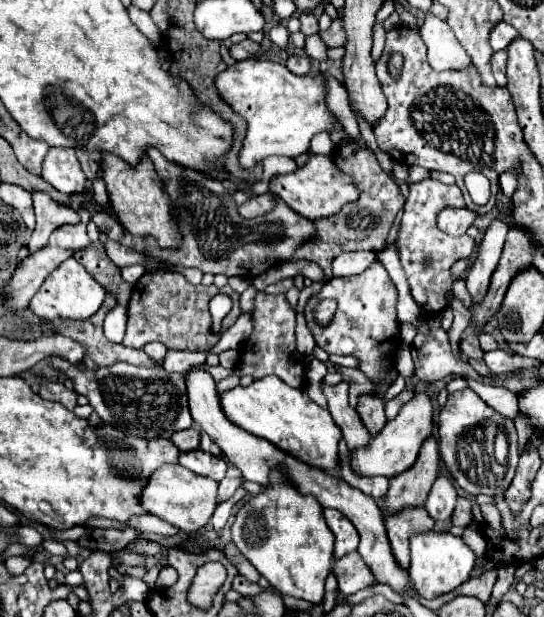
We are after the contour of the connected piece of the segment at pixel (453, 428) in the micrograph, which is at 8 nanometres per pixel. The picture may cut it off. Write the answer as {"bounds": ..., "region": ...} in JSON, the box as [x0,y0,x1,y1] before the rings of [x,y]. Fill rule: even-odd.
{"bounds":[439,387,519,495],"region":[[[469,387],[467,389],[463,389],[463,391],[455,391],[455,393],[449,393],[449,399],[447,399],[447,403],[445,403],[445,407],[441,409],[441,413],[439,413],[439,457],[441,457],[441,461],[443,461],[443,465],[445,465],[445,469],[449,471],[449,475],[455,479],[455,483],[467,493],[467,495],[479,495],[479,493],[487,493],[487,495],[501,495],[507,487],[509,487],[509,483],[511,483],[511,479],[513,479],[513,475],[515,475],[515,469],[517,469],[517,461],[519,461],[519,445],[517,445],[517,433],[515,433],[515,425],[513,425],[513,421],[509,421],[509,419],[505,419],[505,417],[501,417],[499,413],[495,413],[491,407],[487,407],[485,405],[485,401],[475,393],[475,391],[471,391]],[[467,409],[483,409],[483,413],[477,413],[475,417],[471,415],[471,411],[467,411]],[[485,421],[493,421],[505,435],[507,435],[507,441],[509,441],[509,457],[507,457],[507,473],[505,473],[505,477],[503,477],[503,483],[499,485],[499,487],[483,487],[483,485],[477,485],[477,483],[473,483],[473,481],[469,481],[469,477],[459,469],[459,461],[457,461],[457,439],[459,439],[459,435],[463,433],[463,431],[467,431],[467,429],[473,429],[473,427],[479,427],[479,425],[483,425]]]}

